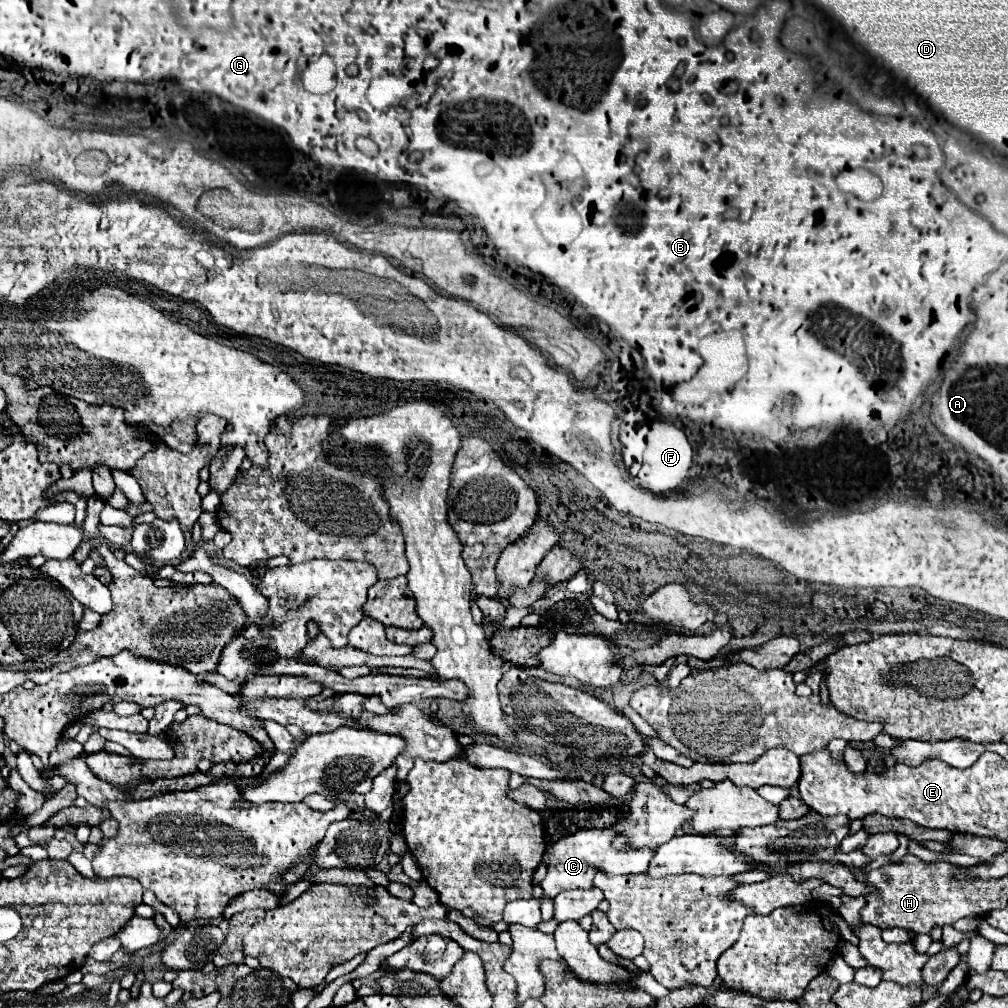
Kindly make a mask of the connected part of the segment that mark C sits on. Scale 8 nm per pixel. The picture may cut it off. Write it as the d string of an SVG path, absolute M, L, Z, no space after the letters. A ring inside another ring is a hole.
M590 828L590 830L578 830L556 844L550 846L552 860L548 862L548 874L540 882L544 898L554 900L562 890L574 890L574 888L592 888L592 878L596 870L604 870L606 874L642 874L648 868L650 856L654 850L640 848L640 850L614 850L612 838L616 836L616 830L612 828Z

